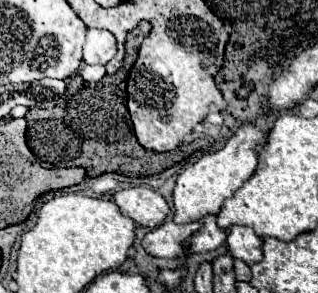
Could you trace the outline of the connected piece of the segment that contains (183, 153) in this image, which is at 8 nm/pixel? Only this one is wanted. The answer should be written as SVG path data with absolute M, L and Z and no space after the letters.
M138 24L126 36L126 58L124 66L114 76L104 76L100 82L84 82L80 74L74 74L66 86L64 96L54 108L30 108L28 120L28 146L32 154L46 164L46 168L72 168L80 166L88 172L88 178L118 172L124 176L152 176L160 174L176 162L184 160L198 148L208 146L206 140L196 140L172 152L148 152L138 144L132 132L130 114L126 108L126 80L132 64L138 56L140 42L148 36L150 24Z

